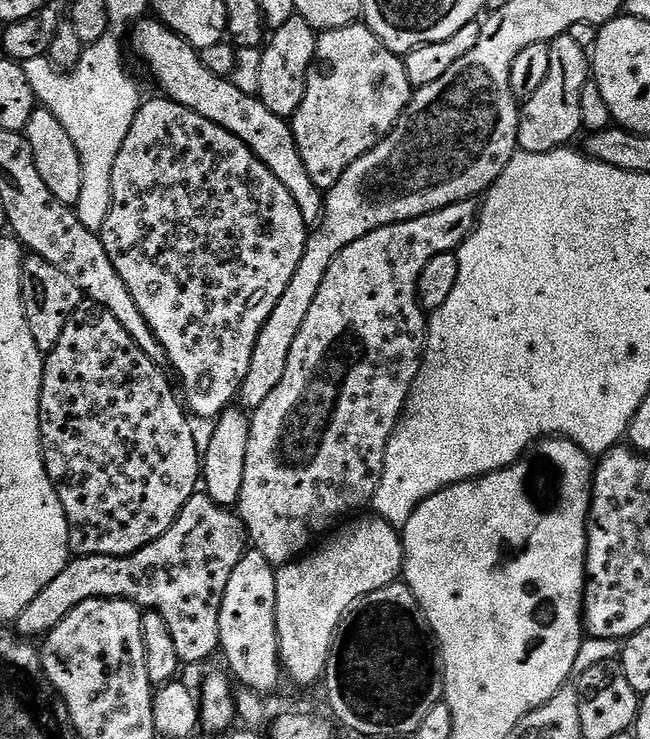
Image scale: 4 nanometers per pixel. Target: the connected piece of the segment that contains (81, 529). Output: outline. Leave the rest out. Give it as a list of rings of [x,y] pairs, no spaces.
[[[85,299],[78,306],[78,310],[70,314],[70,322],[66,322],[66,330],[62,330],[62,338],[58,338],[54,350],[44,356],[44,373],[40,391],[40,445],[44,451],[46,474],[62,502],[68,519],[68,551],[73,557],[129,556],[142,550],[150,542],[162,538],[162,534],[166,534],[166,530],[174,526],[186,502],[190,502],[190,498],[198,491],[198,485],[202,480],[202,448],[201,445],[196,445],[196,436],[192,433],[191,422],[193,421],[174,384],[172,389],[172,384],[168,381],[169,373],[164,371],[161,365],[154,363],[147,356],[142,346],[138,346],[138,342],[134,342],[134,338],[130,338],[130,334],[126,334],[126,329],[118,323],[118,318],[114,318],[114,314],[110,314],[110,310],[98,306],[90,299]]]

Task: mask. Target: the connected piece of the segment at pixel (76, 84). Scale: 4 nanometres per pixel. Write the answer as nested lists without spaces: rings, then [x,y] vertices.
[[[105,38],[94,42],[93,44],[85,47],[84,53],[81,56],[81,60],[73,69],[68,71],[61,71],[52,64],[48,56],[39,56],[38,58],[30,58],[23,61],[24,73],[26,78],[30,78],[30,86],[34,90],[37,101],[43,107],[48,109],[50,114],[54,114],[54,118],[58,118],[58,122],[62,122],[62,127],[66,129],[66,134],[70,134],[70,142],[74,142],[74,146],[78,150],[78,158],[82,162],[82,170],[84,171],[84,177],[82,178],[82,194],[78,198],[78,202],[74,205],[74,211],[84,225],[88,227],[92,232],[99,233],[100,227],[106,222],[106,214],[110,214],[110,202],[112,201],[112,175],[114,174],[114,158],[118,158],[118,150],[122,150],[122,142],[126,142],[126,134],[130,134],[130,126],[134,122],[136,112],[140,108],[142,103],[142,95],[140,96],[140,88],[132,81],[132,76],[128,73],[128,68],[124,65],[124,52],[120,49],[120,44],[113,38]]]

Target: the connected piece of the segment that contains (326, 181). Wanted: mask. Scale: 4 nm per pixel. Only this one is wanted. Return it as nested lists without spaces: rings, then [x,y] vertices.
[[[357,22],[350,26],[346,26],[345,28],[319,33],[316,37],[316,53],[314,54],[312,65],[308,71],[306,94],[302,98],[302,106],[298,106],[296,113],[290,117],[292,133],[298,142],[298,150],[302,154],[302,162],[306,162],[306,171],[310,174],[314,186],[318,186],[322,190],[332,188],[334,182],[338,182],[338,178],[342,178],[344,171],[346,171],[355,160],[362,158],[362,154],[366,154],[382,137],[388,135],[388,133],[391,132],[392,127],[400,120],[400,115],[406,110],[408,103],[411,102],[413,91],[412,83],[406,78],[403,59],[401,59],[397,53],[391,52],[389,48],[368,29],[367,24]]]

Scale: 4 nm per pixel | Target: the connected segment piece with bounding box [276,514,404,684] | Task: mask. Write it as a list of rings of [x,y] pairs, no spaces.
[[[367,515],[361,520],[348,522],[353,524],[345,523],[345,528],[337,534],[333,544],[321,543],[291,564],[281,564],[276,568],[276,625],[280,638],[280,663],[283,671],[287,675],[289,672],[296,684],[312,684],[315,680],[317,683],[323,677],[330,658],[332,639],[352,605],[366,594],[374,594],[374,590],[382,590],[382,586],[390,586],[401,579],[404,541],[397,525],[386,522],[378,515]]]

